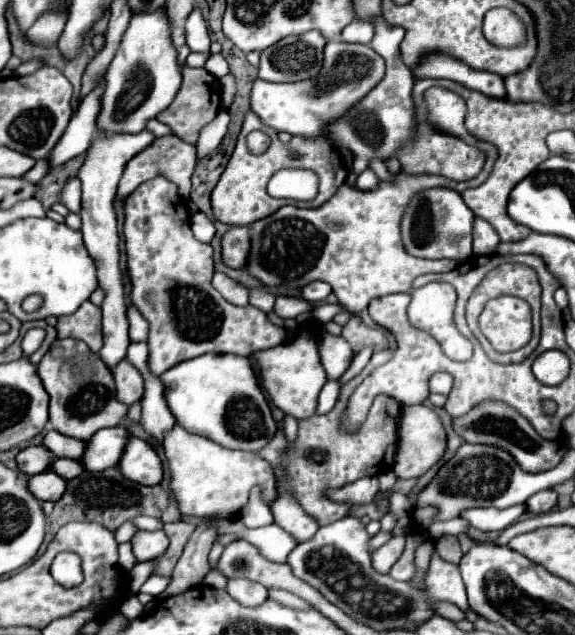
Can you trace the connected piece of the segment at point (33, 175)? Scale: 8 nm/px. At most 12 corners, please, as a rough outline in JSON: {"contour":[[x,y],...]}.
{"contour":[[47,158],[35,162],[23,180],[37,184],[47,174]]}

